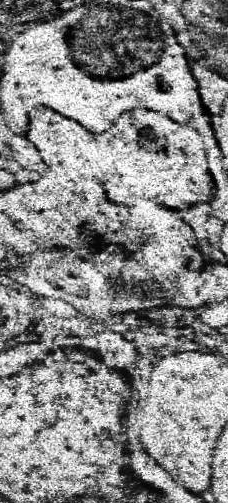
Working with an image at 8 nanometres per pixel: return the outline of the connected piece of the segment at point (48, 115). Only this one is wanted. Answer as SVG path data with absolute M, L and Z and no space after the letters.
M39 107L31 115L29 123L25 125L23 137L27 141L33 141L33 145L39 149L41 159L45 161L49 171L71 181L81 181L81 179L95 181L103 185L109 201L113 203L129 203L129 205L147 203L161 209L179 211L191 205L205 203L211 197L211 189L209 189L211 173L207 169L203 143L197 139L195 133L177 129L175 125L171 125L169 121L161 119L159 115L147 109L131 109L129 113L121 113L121 117L117 117L117 121L105 133L95 135L95 133L89 133L77 121L63 117L53 109Z

